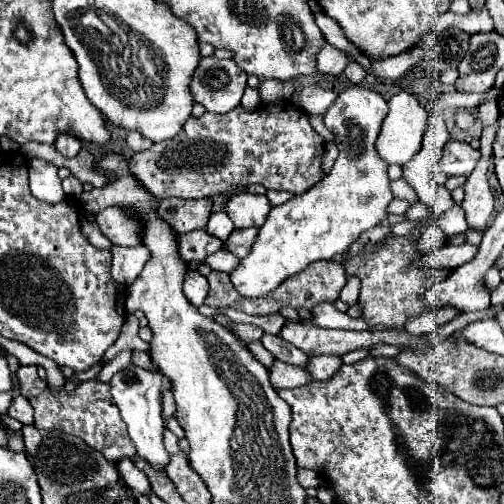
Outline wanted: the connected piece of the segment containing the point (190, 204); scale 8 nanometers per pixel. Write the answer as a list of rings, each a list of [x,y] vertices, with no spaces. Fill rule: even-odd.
[[[166,198],[160,202],[156,212],[164,222],[168,222],[168,226],[176,234],[184,234],[196,228],[206,228],[212,212],[212,200],[210,198],[202,198],[202,200]]]

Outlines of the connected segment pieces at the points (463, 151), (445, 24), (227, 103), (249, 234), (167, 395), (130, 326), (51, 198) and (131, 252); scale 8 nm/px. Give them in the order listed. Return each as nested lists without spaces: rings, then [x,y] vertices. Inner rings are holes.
[[[450,140],[440,156],[440,166],[446,176],[458,176],[458,174],[470,174],[480,160],[480,152],[474,150],[466,142]]]
[[[470,10],[466,16],[460,16],[460,14],[444,14],[436,26],[438,32],[446,30],[446,28],[460,28],[462,32],[468,32],[468,34],[474,34],[474,32],[490,32],[494,30],[494,24],[492,24],[492,16],[488,14],[488,10]]]
[[[214,56],[200,60],[190,82],[190,94],[194,102],[202,104],[212,114],[226,114],[228,110],[234,110],[240,104],[244,90],[246,90],[246,74],[234,62],[218,60]]]
[[[244,228],[244,230],[234,230],[228,240],[226,240],[226,250],[232,252],[238,258],[244,258],[248,250],[252,248],[252,242],[256,240],[258,230],[256,228]]]
[[[170,386],[164,390],[162,408],[164,408],[164,412],[162,412],[162,416],[164,416],[164,418],[172,418],[172,416],[174,416],[174,412],[176,412],[176,404],[174,404],[174,396],[172,396],[172,388],[170,388]]]
[[[128,316],[124,326],[122,326],[122,332],[120,332],[120,338],[116,340],[114,346],[110,346],[104,354],[104,360],[100,360],[100,364],[106,364],[110,362],[116,354],[120,354],[122,350],[128,350],[128,348],[134,348],[134,350],[144,350],[148,352],[148,344],[144,340],[140,340],[138,336],[138,324],[136,324],[136,316]]]
[[[30,160],[30,190],[38,200],[56,204],[66,198],[62,190],[62,180],[58,178],[58,168],[46,160]]]
[[[112,246],[112,278],[116,278],[116,282],[120,284],[130,286],[148,260],[150,254],[146,246],[138,246],[138,248]]]

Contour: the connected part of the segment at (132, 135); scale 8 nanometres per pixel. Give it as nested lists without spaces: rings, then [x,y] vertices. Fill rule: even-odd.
[[[128,132],[126,142],[132,148],[132,152],[140,152],[140,150],[146,150],[146,148],[152,146],[152,142],[148,138],[144,138],[142,134],[138,134],[138,132]]]

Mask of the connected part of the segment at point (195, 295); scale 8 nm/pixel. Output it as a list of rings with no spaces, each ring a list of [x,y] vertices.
[[[188,272],[184,276],[184,296],[188,296],[188,300],[194,304],[194,306],[200,306],[204,304],[204,298],[208,296],[208,280],[200,274],[200,272]]]

